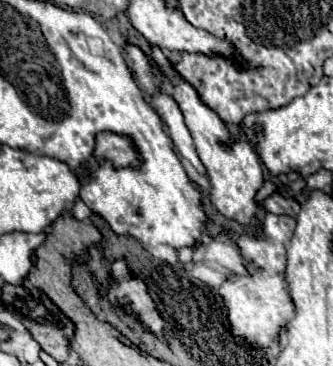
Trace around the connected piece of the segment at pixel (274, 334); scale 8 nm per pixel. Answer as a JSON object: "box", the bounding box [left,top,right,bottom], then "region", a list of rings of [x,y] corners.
{"box":[216,215,296,349],"region":[[[266,215],[260,225],[260,233],[240,235],[236,241],[240,255],[248,263],[248,269],[252,267],[254,271],[244,275],[232,275],[216,289],[218,295],[224,299],[224,305],[228,311],[226,321],[230,325],[232,337],[242,337],[246,343],[258,349],[268,349],[276,345],[282,327],[286,327],[296,315],[296,307],[284,279],[286,245],[292,239],[294,227],[296,227],[294,217]]]}

